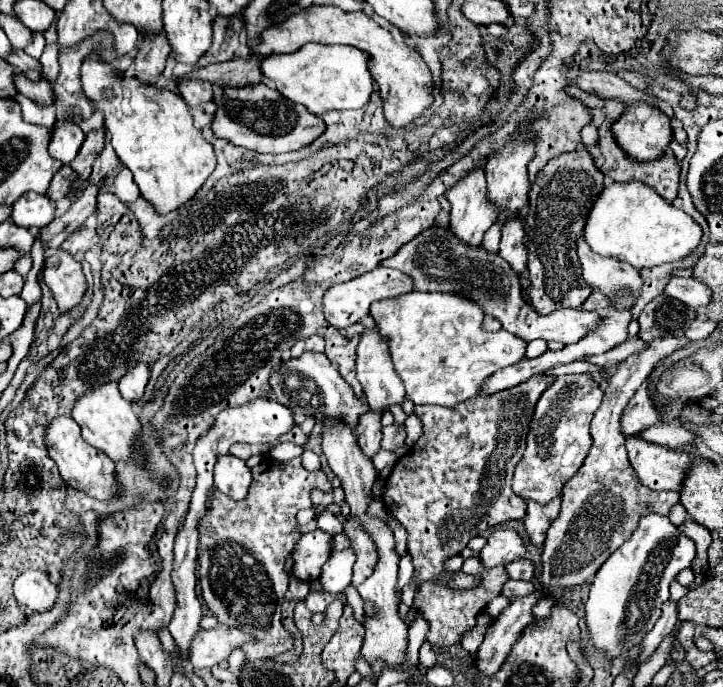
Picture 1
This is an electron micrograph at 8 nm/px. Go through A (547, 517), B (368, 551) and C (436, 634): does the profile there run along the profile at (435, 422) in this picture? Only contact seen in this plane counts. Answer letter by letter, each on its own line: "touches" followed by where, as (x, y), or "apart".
A: touches (525, 511)
B: apart
C: touches (431, 581)

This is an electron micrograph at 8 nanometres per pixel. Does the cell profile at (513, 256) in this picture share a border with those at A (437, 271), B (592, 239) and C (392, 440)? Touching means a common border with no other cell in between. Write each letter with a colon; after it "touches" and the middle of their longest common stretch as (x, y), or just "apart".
A: touches (514, 271)
B: apart
C: apart

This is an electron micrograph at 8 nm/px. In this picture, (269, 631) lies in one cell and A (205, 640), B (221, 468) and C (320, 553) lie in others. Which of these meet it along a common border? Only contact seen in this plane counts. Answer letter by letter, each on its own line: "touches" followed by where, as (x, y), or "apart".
A: touches (240, 631)
B: touches (234, 498)
C: touches (294, 545)

